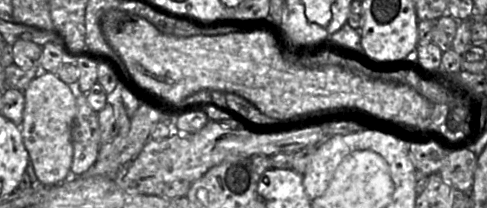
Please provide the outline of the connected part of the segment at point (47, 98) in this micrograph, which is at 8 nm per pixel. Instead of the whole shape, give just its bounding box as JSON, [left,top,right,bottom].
[20,72,76,185]

